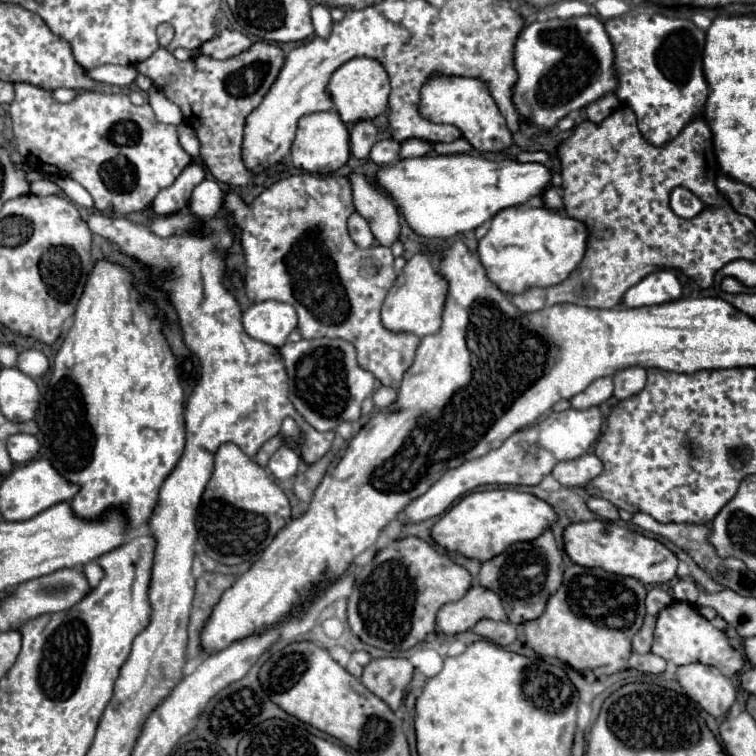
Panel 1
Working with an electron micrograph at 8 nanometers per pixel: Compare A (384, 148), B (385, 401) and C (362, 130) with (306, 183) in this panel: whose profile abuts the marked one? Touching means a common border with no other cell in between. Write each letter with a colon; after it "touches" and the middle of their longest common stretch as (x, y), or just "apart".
A: apart
B: touches (388, 386)
C: apart

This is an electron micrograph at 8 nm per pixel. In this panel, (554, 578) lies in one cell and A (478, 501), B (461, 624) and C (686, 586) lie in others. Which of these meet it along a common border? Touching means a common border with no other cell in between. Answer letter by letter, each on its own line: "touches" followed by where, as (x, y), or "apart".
A: touches (515, 543)
B: touches (496, 595)
C: apart

